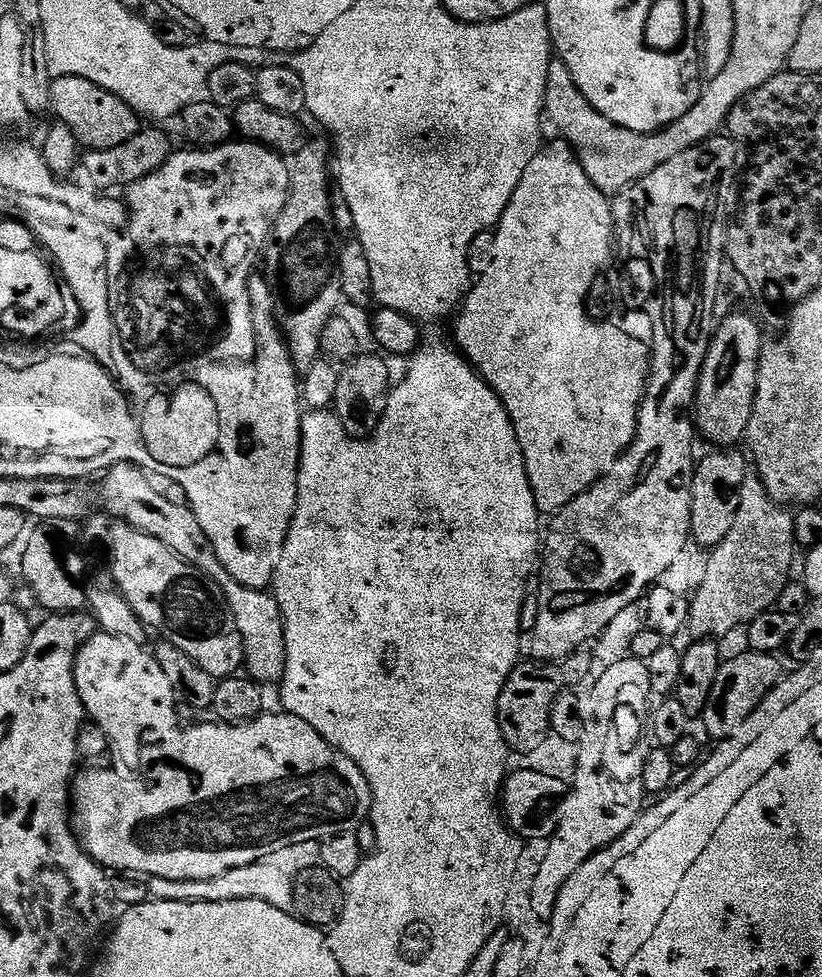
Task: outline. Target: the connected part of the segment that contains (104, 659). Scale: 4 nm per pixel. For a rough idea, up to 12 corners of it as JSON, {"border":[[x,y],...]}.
{"border":[[97,631],[76,656],[87,719],[138,750],[177,727],[145,646]]}

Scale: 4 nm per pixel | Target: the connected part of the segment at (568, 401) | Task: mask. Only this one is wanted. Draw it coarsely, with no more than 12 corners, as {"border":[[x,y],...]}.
{"border":[[545,143],[455,347],[544,508],[636,439],[644,348],[580,300],[613,201]]}

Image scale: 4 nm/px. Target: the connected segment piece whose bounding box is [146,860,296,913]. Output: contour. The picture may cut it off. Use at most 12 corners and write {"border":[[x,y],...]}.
{"border":[[275,861],[216,879],[151,876],[162,901],[256,900],[293,913],[295,879]]}

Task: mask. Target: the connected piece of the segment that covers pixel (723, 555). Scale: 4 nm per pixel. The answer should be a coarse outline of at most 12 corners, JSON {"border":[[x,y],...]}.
{"border":[[759,472],[691,597],[696,638],[743,629],[793,579],[793,513]]}

